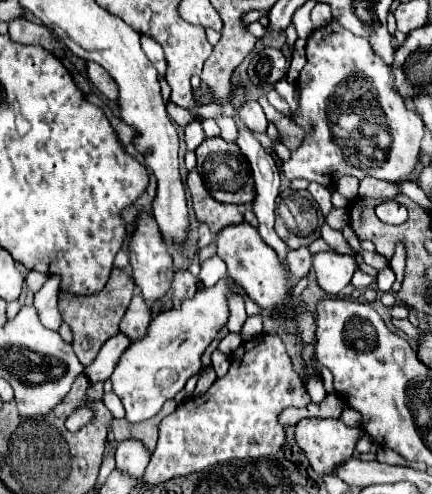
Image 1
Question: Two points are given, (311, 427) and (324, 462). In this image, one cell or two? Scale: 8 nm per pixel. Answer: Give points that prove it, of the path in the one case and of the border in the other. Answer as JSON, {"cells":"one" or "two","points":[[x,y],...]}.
{"cells":"one","points":[[324,448]]}

